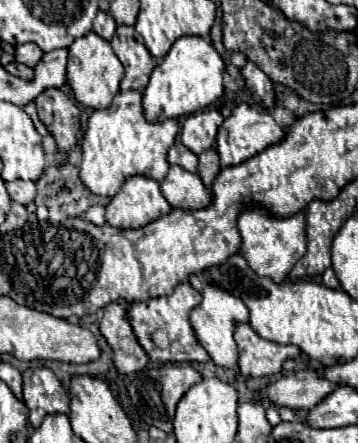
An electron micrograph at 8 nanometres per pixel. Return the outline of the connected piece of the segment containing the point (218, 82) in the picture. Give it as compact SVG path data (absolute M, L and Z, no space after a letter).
M199 35L179 37L163 61L153 69L149 85L143 93L143 111L149 121L163 121L167 117L191 115L223 95L225 63L211 41Z

